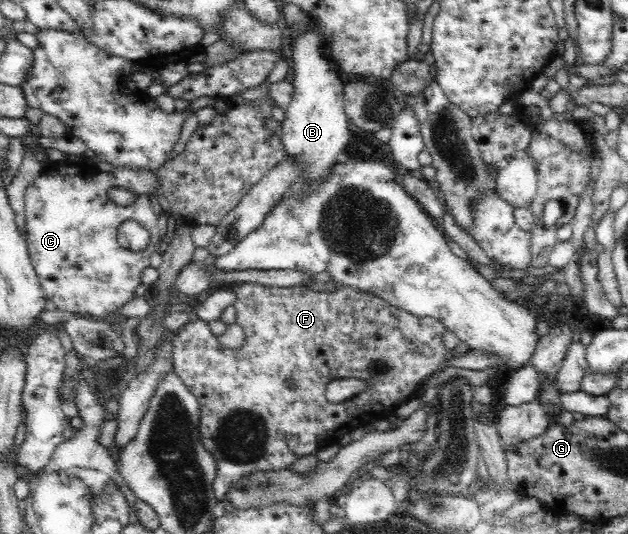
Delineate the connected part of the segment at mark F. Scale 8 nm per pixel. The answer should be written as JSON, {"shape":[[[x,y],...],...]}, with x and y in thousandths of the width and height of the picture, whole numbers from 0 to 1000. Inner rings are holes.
{"shape":[[[390,530],[384,532],[371,541],[371,547],[374,549],[374,562],[373,562],[373,575],[376,577],[376,601],[374,605],[385,614],[389,624],[389,642],[385,642],[385,650],[376,650],[376,654],[366,654],[357,650],[347,637],[344,635],[328,635],[328,607],[325,601],[309,601],[309,605],[299,605],[298,609],[293,609],[282,624],[274,627],[272,642],[274,642],[274,682],[279,689],[279,695],[285,702],[285,708],[295,717],[295,723],[315,745],[315,764],[318,764],[318,785],[315,785],[315,809],[318,809],[318,828],[322,828],[322,835],[328,839],[328,846],[333,848],[333,852],[339,854],[341,865],[344,871],[344,886],[341,886],[341,897],[338,897],[338,919],[341,921],[341,927],[344,929],[344,934],[347,938],[357,936],[357,923],[360,923],[360,912],[366,912],[366,904],[369,901],[376,901],[376,897],[382,897],[385,890],[392,890],[392,886],[398,886],[398,882],[424,882],[424,878],[435,878],[436,882],[443,882],[443,878],[452,878],[455,875],[465,875],[467,869],[478,860],[478,856],[486,856],[487,852],[494,852],[494,848],[500,848],[500,845],[506,846],[508,843],[514,843],[524,833],[535,831],[543,818],[548,818],[551,811],[557,811],[559,803],[564,803],[564,800],[570,800],[573,796],[586,798],[591,796],[592,790],[604,787],[604,785],[616,785],[621,777],[627,775],[631,772],[631,766],[634,766],[634,760],[637,760],[640,755],[646,755],[650,747],[654,743],[664,740],[666,727],[669,725],[669,719],[672,717],[674,710],[677,706],[682,706],[686,699],[691,699],[694,693],[701,691],[704,684],[707,687],[717,685],[717,687],[734,687],[736,691],[755,691],[755,695],[764,695],[764,693],[774,693],[779,687],[787,687],[791,682],[796,682],[795,669],[790,669],[785,665],[785,661],[780,661],[777,665],[772,657],[764,657],[763,654],[747,654],[745,657],[739,659],[732,665],[723,665],[720,663],[720,654],[717,650],[710,650],[707,644],[707,624],[710,616],[707,614],[707,609],[697,599],[697,597],[688,597],[682,594],[669,596],[661,594],[659,590],[654,590],[653,586],[648,586],[646,582],[640,582],[637,579],[632,579],[631,575],[621,571],[618,566],[605,560],[602,554],[583,551],[583,547],[575,547],[573,543],[564,543],[561,539],[554,539],[551,536],[549,539],[545,539],[543,543],[529,543],[521,545],[514,539],[503,539],[498,545],[490,543],[486,536],[481,534],[471,534],[468,537],[454,537],[454,539],[441,539],[441,537],[420,537],[414,532],[401,532],[401,530]],[[551,708],[564,708],[564,710],[578,710],[580,713],[586,715],[588,727],[583,732],[575,732],[573,736],[568,736],[564,743],[559,743],[556,749],[551,749],[545,755],[525,755],[521,745],[518,743],[518,727],[521,717],[525,717],[527,713],[537,712],[537,710],[551,710]],[[455,710],[463,710],[465,713],[470,713],[470,727],[463,730],[455,723]]]}

